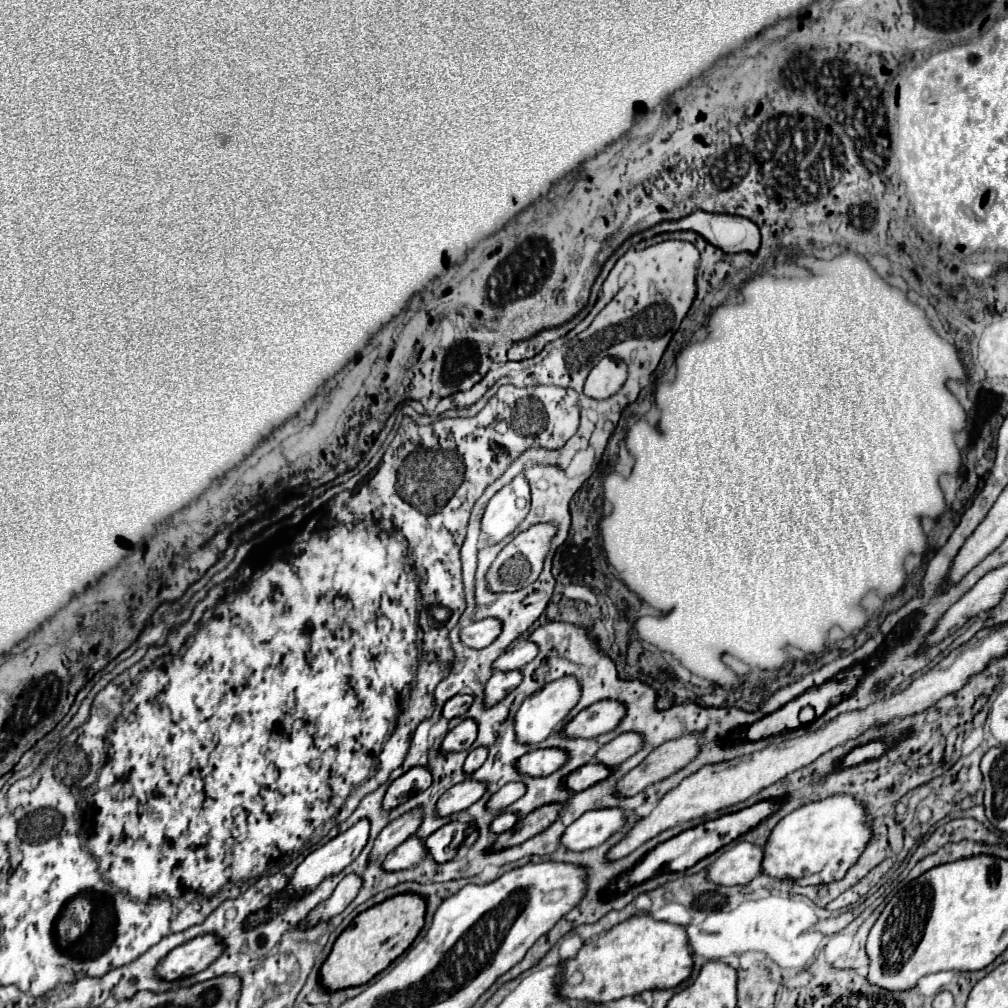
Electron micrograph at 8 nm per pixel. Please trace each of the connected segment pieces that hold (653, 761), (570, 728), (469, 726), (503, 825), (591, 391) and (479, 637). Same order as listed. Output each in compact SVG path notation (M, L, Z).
M686 734L678 740L670 740L656 748L644 758L634 770L616 782L616 796L636 796L646 786L668 778L670 774L684 768L698 754L700 738L696 734Z
M602 700L588 708L584 708L578 716L574 716L564 728L562 734L566 738L596 738L614 730L624 718L626 708L620 702Z
M464 720L460 722L454 730L450 730L440 746L440 754L448 754L448 752L462 752L468 750L472 746L472 742L476 740L476 722L474 720Z
M502 812L502 814L494 816L494 820L492 820L492 824L490 824L490 832L492 832L492 834L508 832L508 830L512 830L512 828L516 826L516 822L518 822L518 816L516 816L516 814L512 814L512 812Z
M602 358L588 374L584 394L594 400L604 400L616 394L626 382L626 364L614 358Z
M484 618L478 622L472 622L468 626L464 626L460 630L460 642L468 648L486 648L488 644L492 644L498 634L502 632L502 624L496 618Z

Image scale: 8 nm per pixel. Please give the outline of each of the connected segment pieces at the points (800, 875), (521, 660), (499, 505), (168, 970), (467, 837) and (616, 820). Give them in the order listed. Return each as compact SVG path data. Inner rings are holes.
M834 794L800 806L776 824L764 848L762 868L772 878L790 878L801 886L830 884L846 876L870 838L872 828L864 804L850 794Z
M524 640L524 642L518 642L514 648L506 650L494 664L494 672L512 672L512 670L520 670L524 668L528 662L532 662L538 654L538 646Z
M520 474L500 492L496 492L482 516L482 532L488 536L488 544L498 544L510 536L518 524L526 518L530 508L530 486Z
M212 934L198 936L188 944L174 948L168 956L164 956L164 960L160 960L160 964L156 966L156 976L166 982L188 978L208 968L208 964L212 964L212 960L220 956L222 948L224 946L218 936Z
M448 822L424 840L424 848L434 862L442 864L460 854L464 846L470 848L474 842L476 842L476 830L472 824Z
M618 808L590 810L564 830L564 836L560 838L560 846L566 850L582 852L600 846L622 826L624 826L624 816Z

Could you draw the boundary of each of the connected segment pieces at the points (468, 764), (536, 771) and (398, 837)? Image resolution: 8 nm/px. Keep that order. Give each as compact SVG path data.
M474 748L474 750L470 750L470 754L468 754L468 758L466 758L464 766L462 766L464 774L470 776L474 770L478 770L484 764L484 760L486 760L486 748Z
M556 748L532 750L516 760L516 770L526 776L548 776L566 762L566 752Z
M414 808L412 812L406 812L404 816L400 816L398 820L390 822L374 840L372 852L368 856L370 862L374 860L384 860L388 852L392 852L398 844L402 844L406 838L410 838L414 834L414 830L420 826L422 822L422 812L420 808Z

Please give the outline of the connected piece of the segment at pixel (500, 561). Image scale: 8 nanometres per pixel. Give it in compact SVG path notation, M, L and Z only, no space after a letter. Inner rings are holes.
M536 524L530 530L520 532L512 542L508 542L504 550L496 556L496 560L492 562L486 574L488 590L490 592L516 592L532 584L542 572L542 564L544 564L544 558L554 534L556 534L556 528L552 524Z

